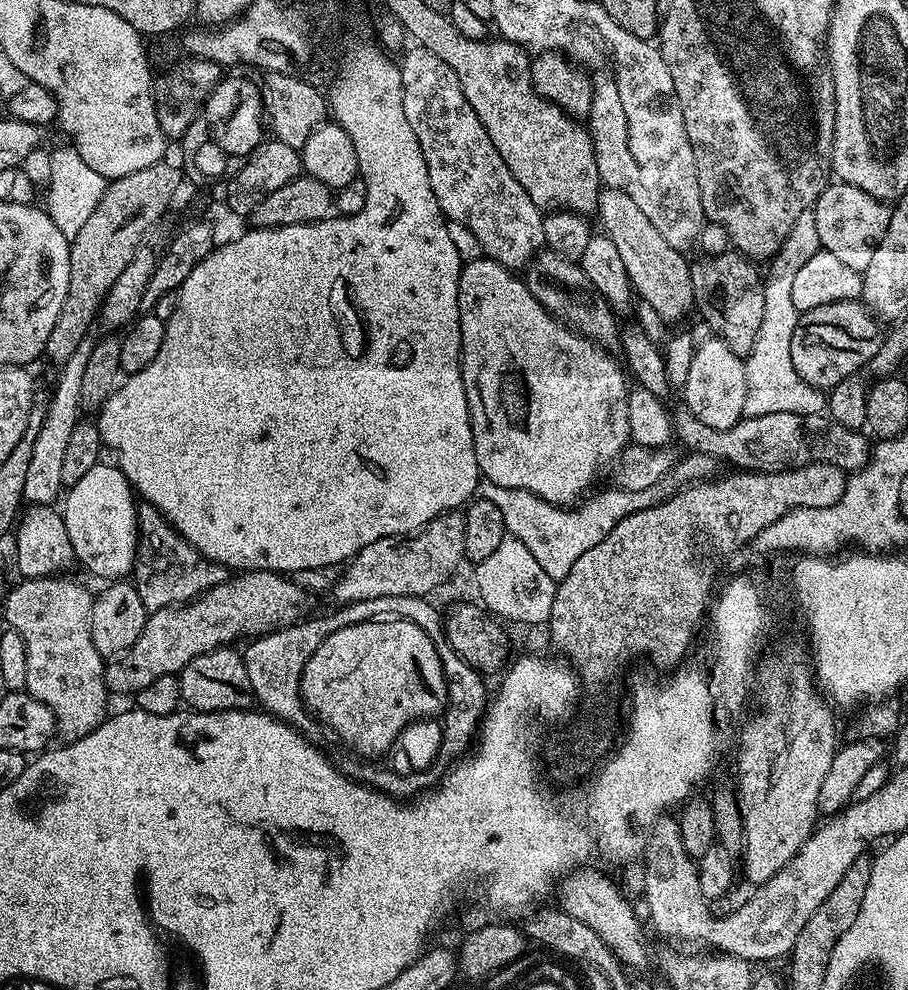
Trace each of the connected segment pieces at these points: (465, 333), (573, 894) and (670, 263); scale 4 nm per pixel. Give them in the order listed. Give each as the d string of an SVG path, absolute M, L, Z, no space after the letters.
M481 258L467 261L460 269L460 277L458 286L460 369L466 386L466 402L474 434L474 454L478 458L481 477L487 478L498 486L526 488L530 494L538 494L538 498L551 504L575 505L589 491L587 488L595 482L600 467L607 460L608 463L615 461L619 452L627 448L630 443L630 422L626 403L626 391L629 389L630 380L625 369L621 367L621 361L619 359L616 361L612 357L615 355L609 349L601 348L590 340L580 338L579 333L569 328L567 324L547 315L544 309L537 305L534 294L528 292L527 284L522 282L521 277L513 269L501 268L495 260Z
M581 866L569 871L568 875L559 881L558 896L559 892L559 907L563 908L565 912L570 913L574 918L578 918L578 922L590 926L590 930L594 930L594 934L598 934L598 938L602 938L602 942L606 942L606 946L616 955L625 969L632 970L632 968L644 968L647 966L648 940L644 937L645 925L637 918L636 911L632 909L632 900L625 899L620 894L619 888L610 877L603 876L596 869L596 866Z
M601 187L600 197L595 215L600 216L603 235L609 236L626 265L626 274L630 278L635 293L643 303L648 304L665 320L680 320L688 311L693 311L692 269L689 257L685 253L674 250L658 230L654 230L654 222L642 214L642 206L617 188Z

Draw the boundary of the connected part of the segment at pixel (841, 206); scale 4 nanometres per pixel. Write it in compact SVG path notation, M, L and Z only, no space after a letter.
M832 182L816 199L811 211L814 214L814 223L818 226L818 238L823 251L834 254L834 258L839 258L845 266L854 266L861 270L870 266L876 241L884 235L888 225L890 208L885 201L866 194L866 190L858 190L858 186Z

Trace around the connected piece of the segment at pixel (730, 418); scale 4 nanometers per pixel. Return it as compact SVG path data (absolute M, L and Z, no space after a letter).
M719 338L704 340L695 345L690 370L682 377L683 403L706 426L729 428L744 416L746 406L746 370L744 360Z

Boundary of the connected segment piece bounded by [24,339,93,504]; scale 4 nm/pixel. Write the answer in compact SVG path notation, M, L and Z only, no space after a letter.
M86 339L65 364L59 365L60 374L56 378L56 389L48 400L48 408L44 412L44 421L34 438L34 454L30 454L30 467L26 470L26 486L24 500L28 504L52 504L61 495L65 487L62 482L62 457L66 451L66 442L70 442L70 434L74 434L74 426L82 419L80 398L82 396L82 377L86 371L86 358L90 358L93 341Z

